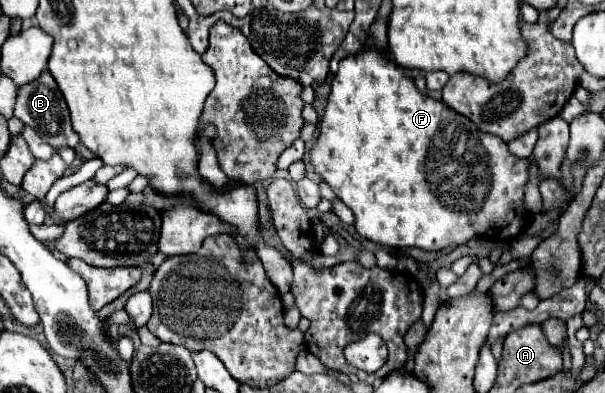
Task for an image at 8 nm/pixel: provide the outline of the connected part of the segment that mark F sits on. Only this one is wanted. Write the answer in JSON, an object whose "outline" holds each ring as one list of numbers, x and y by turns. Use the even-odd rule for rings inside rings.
{"outline":[[369,47,357,55,349,55,339,63,339,71,331,81,331,93,329,101,323,113,323,119,319,123,319,137,309,149,311,153,311,165,313,171,335,191,335,195,353,211,355,217,355,229,361,237,383,245,383,247,393,247,393,249,405,249,405,247,419,247,423,251,443,251,447,247,459,247,465,245,473,237,489,237,489,239,501,239,501,241,513,241,519,237,527,221,531,219,529,211,523,205,523,195,525,195,525,185,529,181,529,165,535,163,539,169,539,181,545,177,553,177,559,181,559,163,563,163,563,151,567,151,567,139,569,139,569,123,563,117,555,117,551,121,546,121,538,127,538,141,534,147,533,153,529,159,517,159,509,153,507,145,501,139,495,139,495,135,481,133,475,123,471,123,467,117,457,115,453,109,449,109,445,103,435,101,425,97,423,93,417,91,415,83,411,77,407,77,405,69,395,65,385,53,379,53,377,49],[467,189,467,195,461,191]]}

